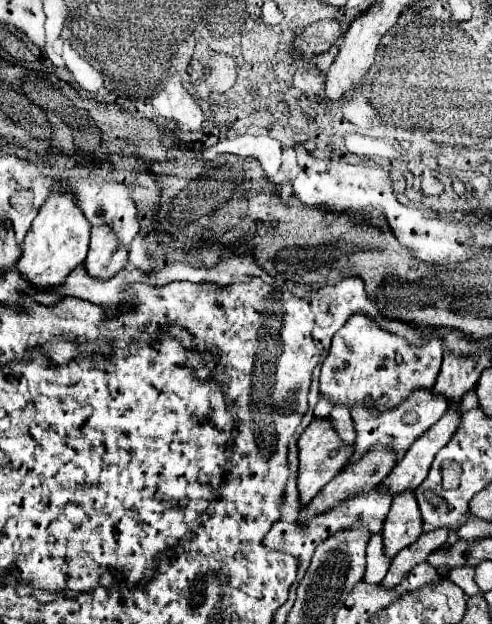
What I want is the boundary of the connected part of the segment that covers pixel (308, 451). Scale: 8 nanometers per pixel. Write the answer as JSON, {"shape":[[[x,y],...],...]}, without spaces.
{"shape":[[[314,418],[312,424],[308,424],[308,428],[302,432],[302,436],[298,440],[298,448],[300,448],[298,490],[302,496],[302,504],[308,504],[316,496],[316,492],[320,492],[322,486],[326,486],[344,468],[344,464],[354,454],[354,444],[342,442],[342,438],[338,436],[330,418]]]}

